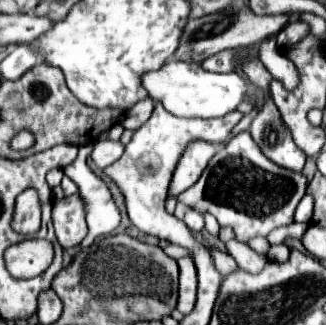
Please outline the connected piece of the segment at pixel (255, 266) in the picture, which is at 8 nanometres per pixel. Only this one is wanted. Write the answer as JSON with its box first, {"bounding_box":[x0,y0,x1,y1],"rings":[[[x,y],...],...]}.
{"bounding_box":[226,239,266,273],"rings":[[[230,239],[226,243],[226,251],[234,257],[234,261],[238,263],[238,267],[244,269],[244,271],[248,271],[248,273],[260,273],[264,269],[264,265],[266,265],[266,255],[256,253],[246,243],[240,243],[236,239]]]}

